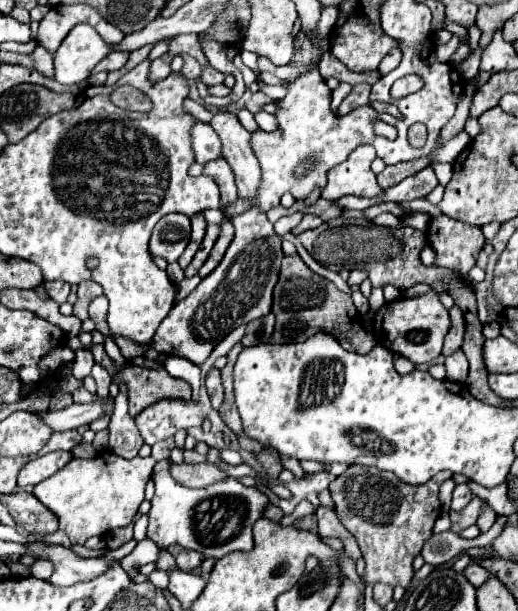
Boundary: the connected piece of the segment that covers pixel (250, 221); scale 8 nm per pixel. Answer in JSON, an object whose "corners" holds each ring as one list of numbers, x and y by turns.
{"corners":[[253,208,243,212,241,216,235,216,233,220,235,226,235,238,231,246,225,252,225,258,221,264,201,280,201,284,183,300,179,300,167,318,161,322,161,326,155,332,153,338,153,348,163,352,163,354,173,354,173,356,183,356,195,364,203,364,211,350,227,336,231,330,235,330,241,324,247,324,255,318,263,318,271,312,271,298,273,298,273,288,279,280,279,266,283,260,283,250,281,250,281,238,275,234,273,224,267,220,265,212]]}

